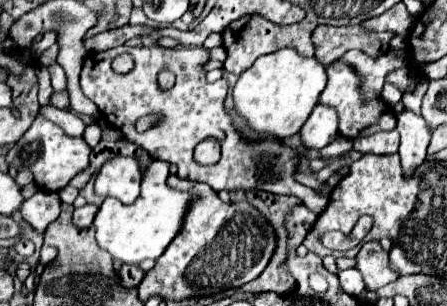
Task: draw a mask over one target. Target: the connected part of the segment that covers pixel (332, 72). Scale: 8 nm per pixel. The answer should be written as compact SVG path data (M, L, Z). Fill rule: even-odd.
M333 62L327 66L327 86L319 96L319 104L329 106L337 112L339 116L339 134L343 134L345 138L357 138L365 132L371 130L371 134L379 132L379 130L393 130L397 116L393 112L393 108L389 110L389 106L377 98L371 102L363 102L359 96L359 76L351 70L351 66L343 64L343 62Z

